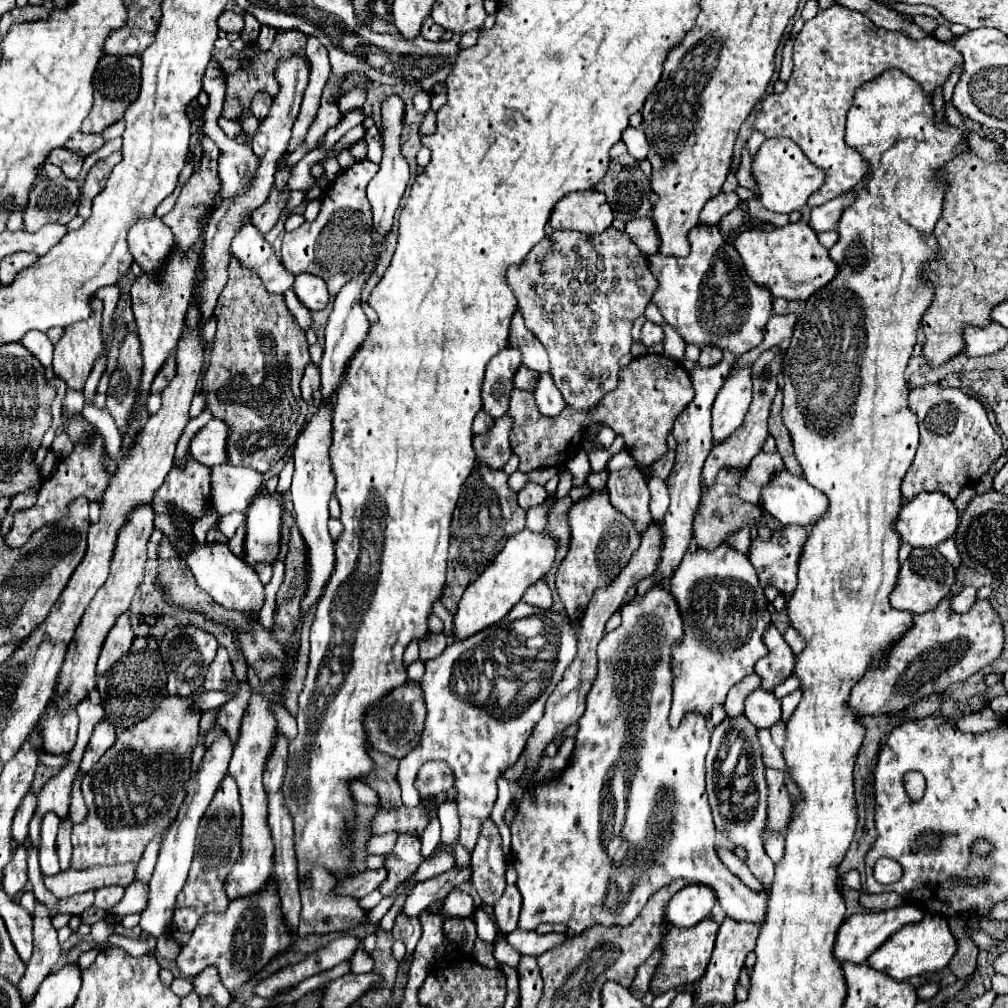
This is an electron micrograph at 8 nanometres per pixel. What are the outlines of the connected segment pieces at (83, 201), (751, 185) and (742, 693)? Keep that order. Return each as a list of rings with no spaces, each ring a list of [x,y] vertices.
[[[121,150],[113,152],[109,158],[103,158],[99,160],[87,174],[85,182],[83,182],[83,192],[81,192],[81,198],[79,198],[79,206],[77,206],[77,214],[87,220],[89,214],[91,214],[91,200],[105,188],[105,180],[109,178],[113,166],[121,160]]]
[[[743,150],[741,154],[741,168],[737,172],[737,180],[739,180],[739,186],[745,186],[749,190],[755,192],[755,196],[759,198],[759,192],[757,192],[757,182],[753,178],[753,172],[751,172],[751,156],[747,150]]]
[[[755,674],[751,676],[745,676],[741,682],[737,682],[737,686],[733,686],[727,694],[727,700],[725,700],[725,712],[729,718],[737,718],[743,714],[745,710],[745,698],[759,688],[759,678]]]

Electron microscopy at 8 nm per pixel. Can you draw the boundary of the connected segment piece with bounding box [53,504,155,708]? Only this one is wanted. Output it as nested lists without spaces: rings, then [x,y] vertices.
[[[145,504],[145,506],[135,506],[131,510],[131,514],[127,516],[125,524],[121,526],[121,530],[117,534],[113,558],[111,558],[109,578],[93,596],[89,608],[83,614],[81,624],[77,626],[77,634],[73,636],[73,642],[69,644],[69,650],[65,654],[65,662],[63,662],[63,668],[59,674],[57,692],[53,696],[53,702],[57,702],[57,706],[61,706],[61,708],[77,706],[77,702],[83,700],[95,688],[95,676],[97,676],[95,664],[97,664],[103,640],[109,634],[111,626],[117,622],[117,618],[129,608],[129,602],[131,602],[137,586],[143,580],[143,568],[147,562],[147,540],[153,532],[153,520],[155,520],[153,506]]]

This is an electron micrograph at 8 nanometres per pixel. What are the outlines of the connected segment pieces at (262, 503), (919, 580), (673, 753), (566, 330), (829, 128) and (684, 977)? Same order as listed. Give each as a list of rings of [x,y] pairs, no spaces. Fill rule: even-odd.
[[[279,492],[257,494],[249,504],[241,558],[249,568],[255,568],[257,562],[277,562],[285,504],[287,496]]]
[[[915,548],[907,562],[901,566],[897,588],[891,594],[891,604],[899,610],[911,610],[917,614],[933,610],[949,594],[953,582],[955,582],[953,566],[935,548]]]
[[[649,590],[643,598],[635,596],[621,610],[623,622],[613,632],[607,632],[599,642],[599,672],[589,692],[589,702],[585,714],[579,718],[579,732],[575,736],[575,750],[567,764],[567,768],[541,784],[541,794],[533,791],[523,794],[517,812],[511,822],[511,854],[513,866],[517,870],[517,888],[523,896],[519,928],[535,930],[539,924],[565,924],[571,932],[581,934],[595,924],[603,926],[629,926],[635,916],[641,912],[651,894],[659,888],[667,886],[675,878],[683,878],[685,882],[701,882],[713,886],[717,890],[717,898],[727,916],[737,920],[763,922],[767,894],[753,892],[745,886],[735,874],[727,870],[721,858],[715,852],[715,824],[711,816],[711,808],[707,802],[705,790],[705,754],[709,750],[711,732],[707,730],[705,718],[701,714],[687,714],[681,720],[681,726],[675,730],[667,722],[667,708],[671,706],[671,690],[669,682],[673,676],[669,674],[669,650],[673,642],[681,638],[683,622],[673,602],[669,590]],[[611,748],[627,748],[627,752],[635,758],[635,764],[643,764],[645,772],[657,774],[657,788],[643,788],[641,792],[627,794],[627,816],[621,828],[621,838],[631,846],[633,858],[623,858],[621,862],[613,862],[607,856],[607,838],[613,836],[613,822],[609,822],[609,814],[603,816],[603,808],[607,802],[607,764],[615,764],[623,758],[623,752],[613,752]],[[659,828],[667,828],[665,836],[659,834]],[[631,866],[637,872],[637,880],[631,892],[629,910],[617,914],[593,912],[605,904],[605,896],[609,892],[611,878],[617,868]]]
[[[609,228],[605,234],[585,236],[573,230],[557,230],[533,246],[523,266],[507,270],[507,284],[519,300],[519,310],[529,330],[541,340],[551,360],[551,376],[563,394],[563,400],[579,410],[593,410],[601,398],[617,388],[621,358],[631,350],[631,324],[645,312],[657,290],[657,280],[649,272],[647,258],[629,240],[623,230]]]
[[[833,4],[805,22],[795,38],[793,74],[787,88],[763,100],[753,130],[763,132],[765,138],[793,140],[813,164],[827,172],[825,186],[807,202],[809,206],[821,206],[837,194],[849,192],[869,174],[869,162],[845,142],[845,118],[853,104],[853,92],[881,72],[897,68],[915,80],[927,98],[933,98],[957,66],[963,66],[963,56],[953,46],[931,38],[913,40],[901,30],[883,30],[861,12]]]
[[[705,918],[705,922],[699,922],[697,926],[691,928],[671,928],[665,938],[663,938],[663,962],[657,968],[653,980],[651,980],[651,992],[659,996],[661,992],[667,992],[669,988],[681,986],[681,984],[691,984],[697,982],[703,976],[703,970],[709,964],[713,944],[715,944],[715,934],[717,934],[717,924],[711,918]]]

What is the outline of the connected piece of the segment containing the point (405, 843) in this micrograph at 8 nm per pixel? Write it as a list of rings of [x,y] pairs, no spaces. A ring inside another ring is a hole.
[[[399,834],[397,838],[397,844],[395,848],[389,852],[389,858],[385,862],[385,868],[389,870],[389,878],[379,886],[379,892],[387,898],[387,896],[393,896],[397,892],[397,888],[419,868],[419,864],[423,862],[423,856],[419,852],[419,838],[417,836],[411,836],[411,834]]]

